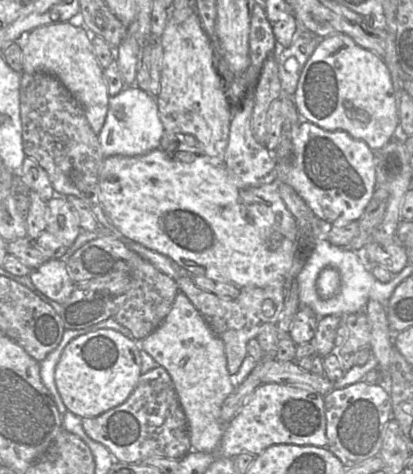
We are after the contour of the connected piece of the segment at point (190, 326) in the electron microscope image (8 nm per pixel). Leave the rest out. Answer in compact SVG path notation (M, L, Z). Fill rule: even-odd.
M179 291L163 322L142 339L142 347L171 377L187 419L191 448L199 452L215 453L226 426L221 418L221 407L235 389L227 370L223 341L187 296Z

